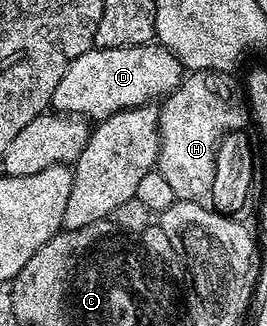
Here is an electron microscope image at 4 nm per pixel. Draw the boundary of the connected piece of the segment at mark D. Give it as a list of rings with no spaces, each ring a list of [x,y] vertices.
[[[160,43],[116,49],[93,47],[69,63],[69,71],[65,71],[61,83],[57,83],[57,91],[53,91],[51,109],[98,123],[122,109],[166,98],[179,88],[184,76],[185,68],[177,55]]]

